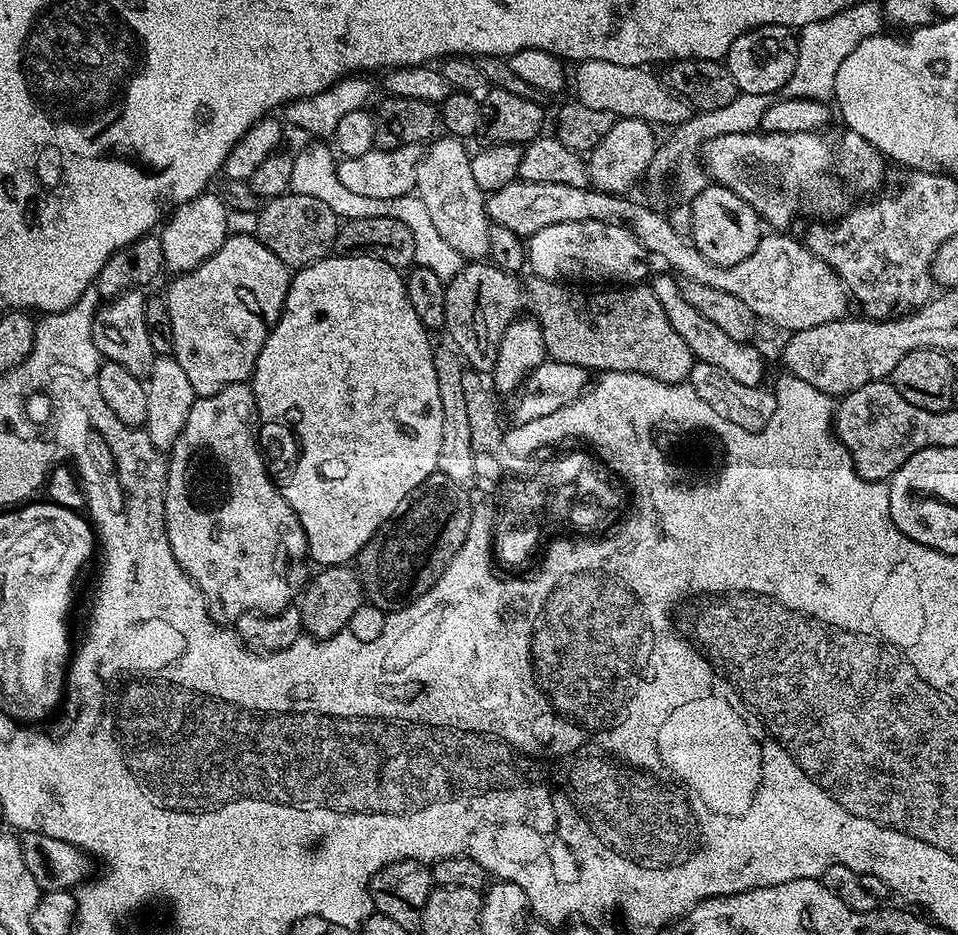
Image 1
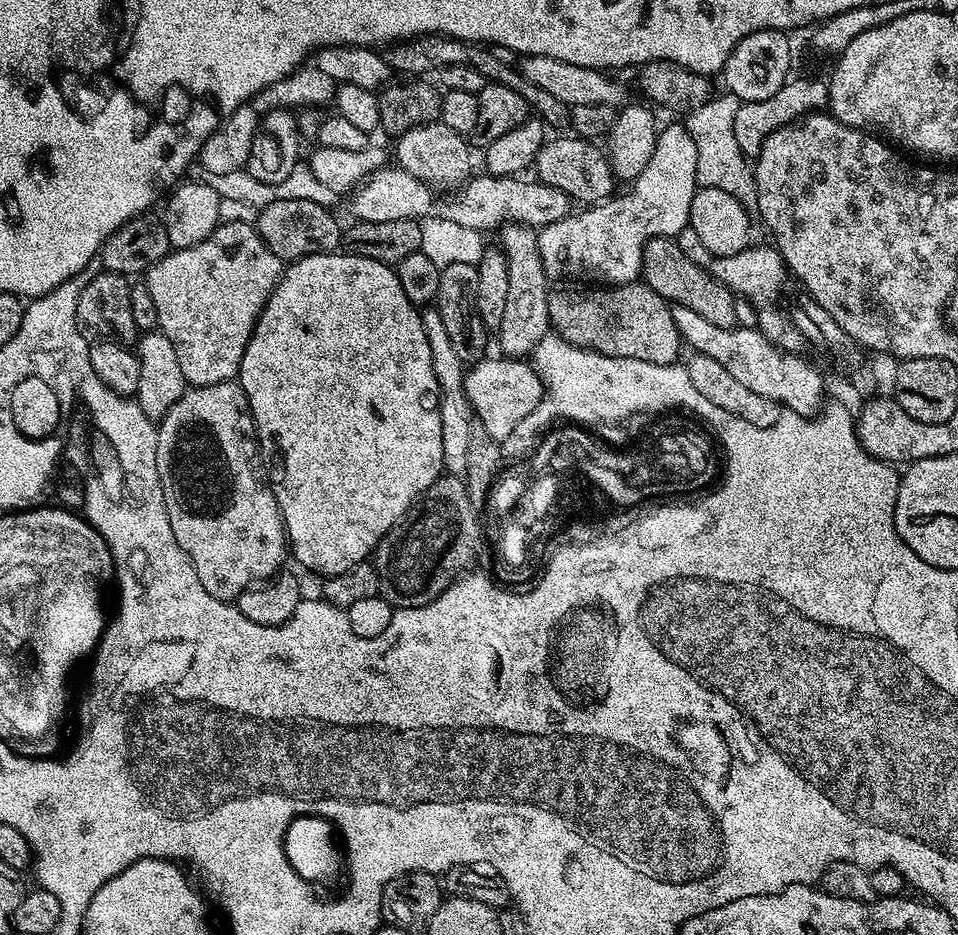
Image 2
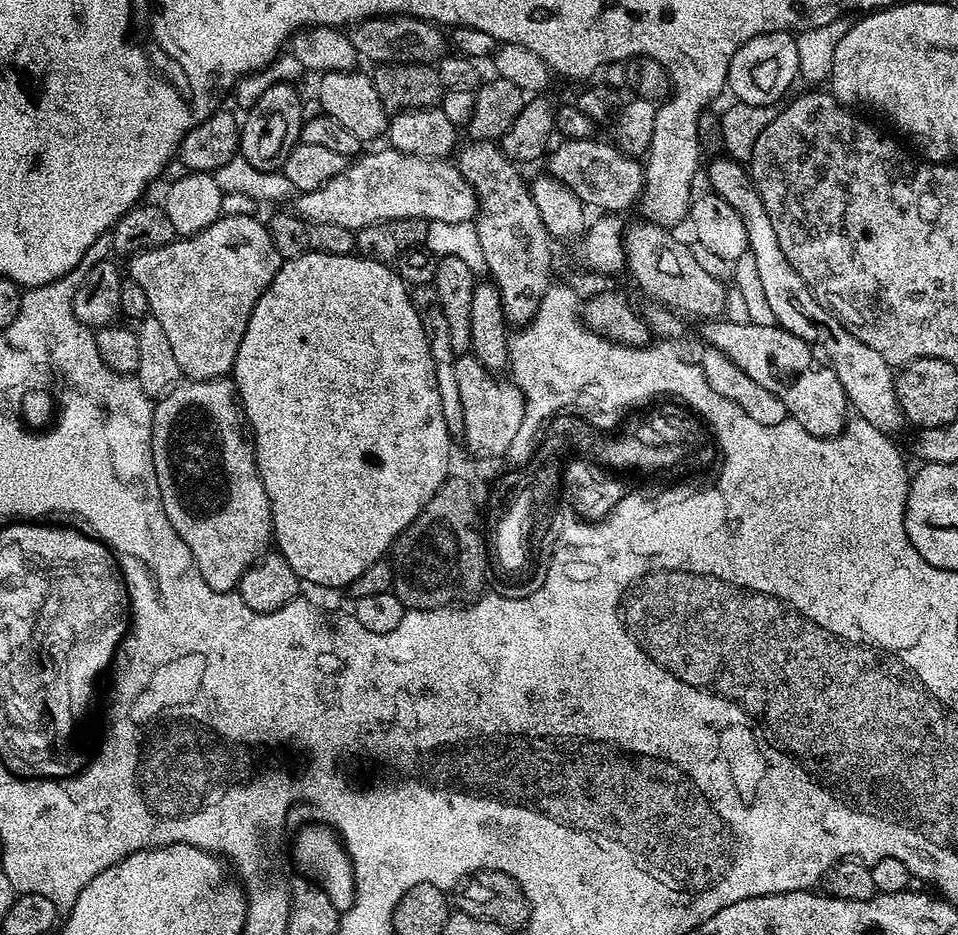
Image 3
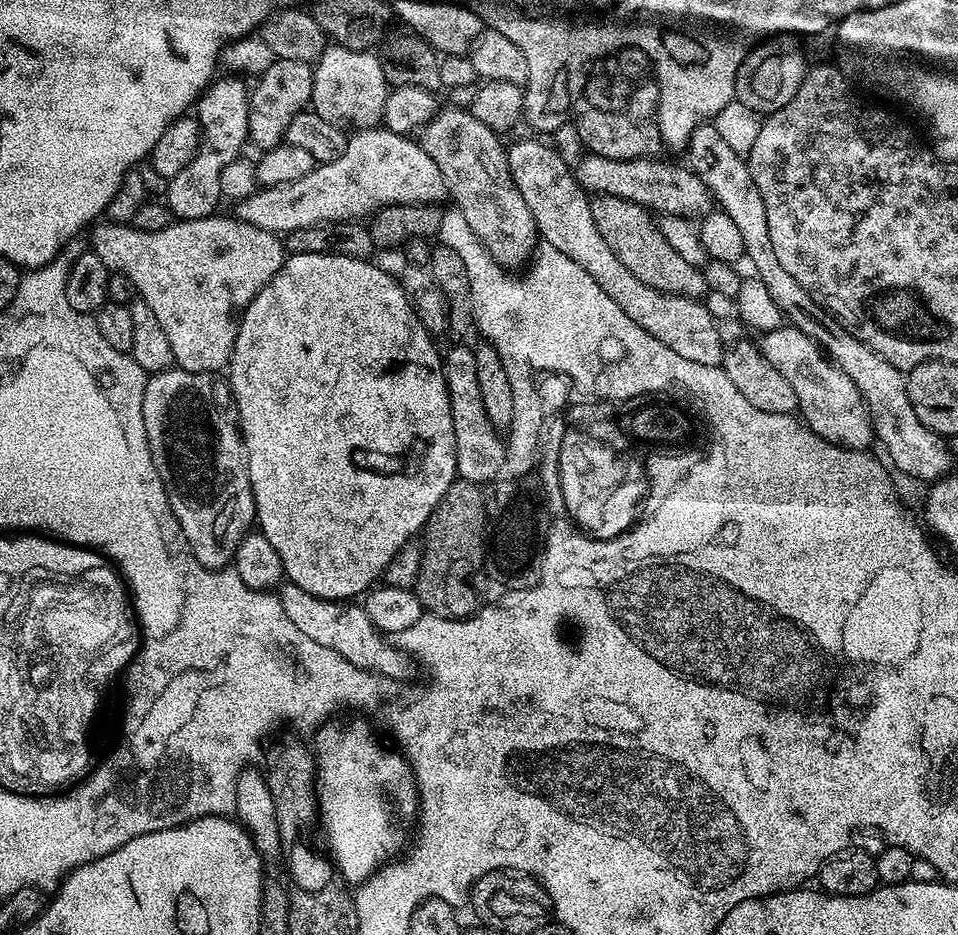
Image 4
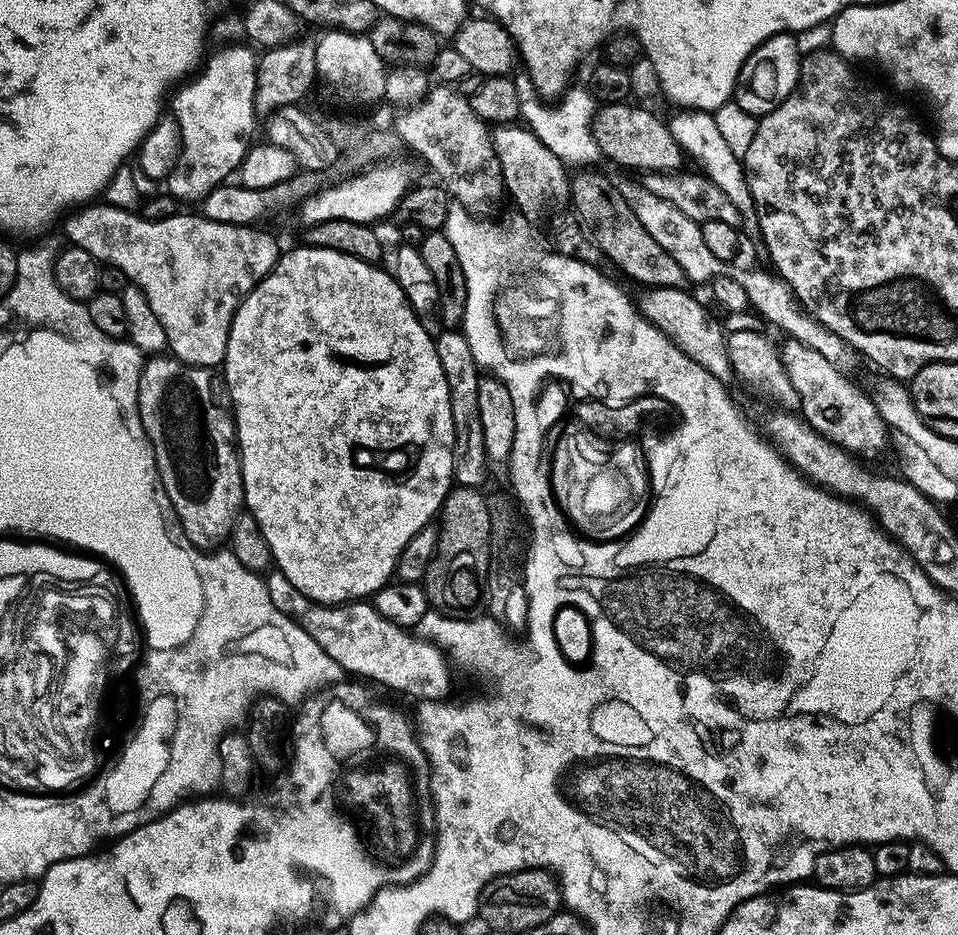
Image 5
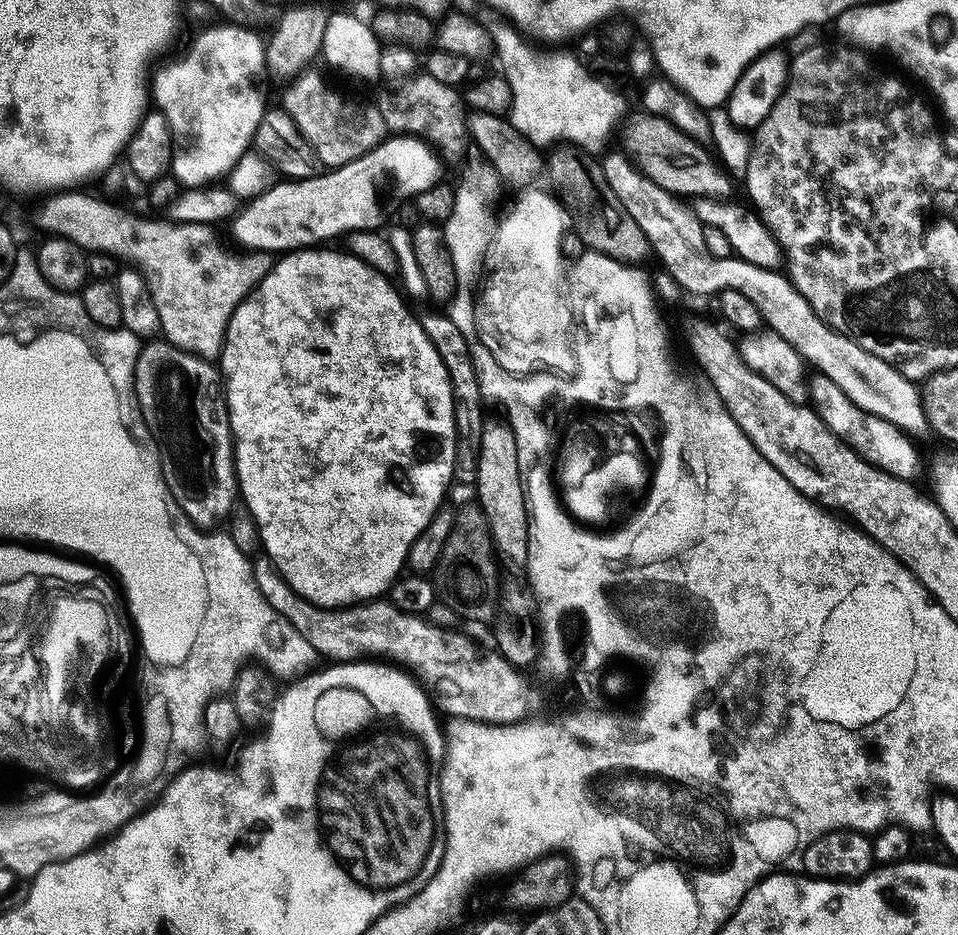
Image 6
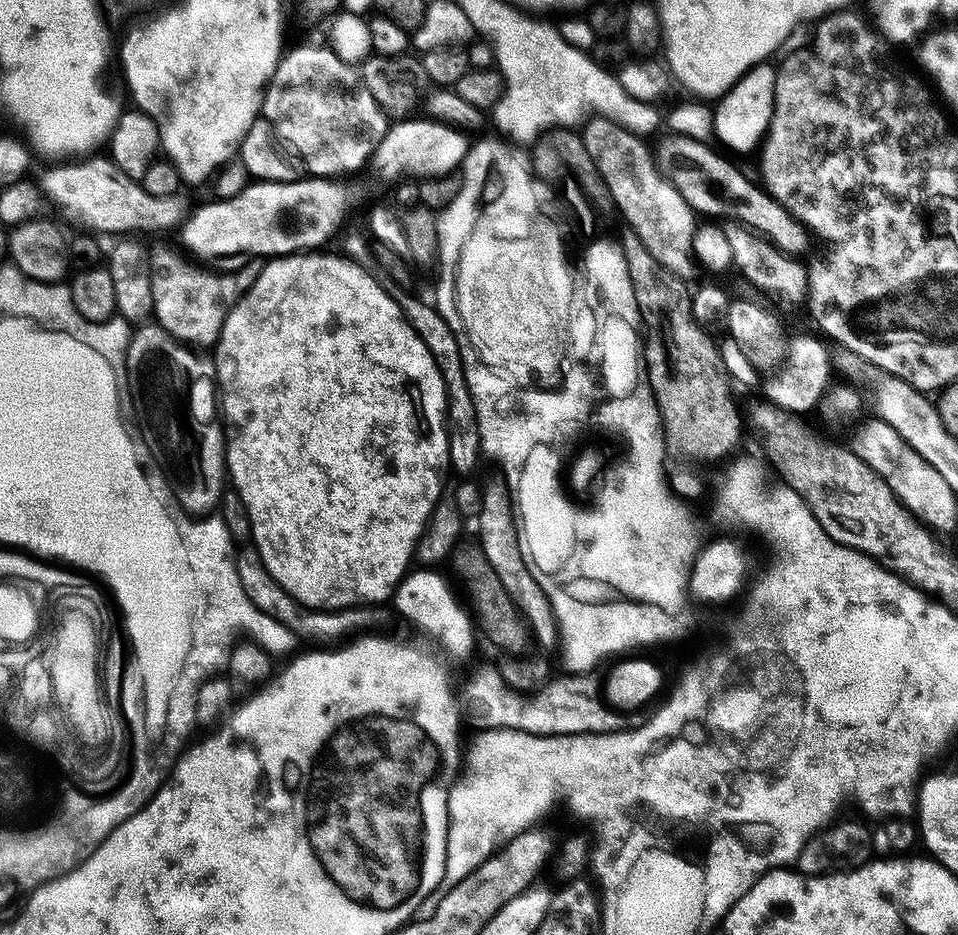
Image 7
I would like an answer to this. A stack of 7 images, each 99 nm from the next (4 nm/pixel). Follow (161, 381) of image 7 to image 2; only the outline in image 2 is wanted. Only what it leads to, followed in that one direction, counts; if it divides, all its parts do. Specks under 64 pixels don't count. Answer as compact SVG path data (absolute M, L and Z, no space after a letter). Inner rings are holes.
M227 380L205 388L189 387L178 402L170 406L156 429L158 474L170 530L174 530L178 546L182 546L194 562L202 586L206 586L214 598L229 602L234 602L248 588L271 580L285 567L284 559L287 561L290 556L275 491L264 485L256 469L256 448L244 433L247 412L248 400L238 382Z

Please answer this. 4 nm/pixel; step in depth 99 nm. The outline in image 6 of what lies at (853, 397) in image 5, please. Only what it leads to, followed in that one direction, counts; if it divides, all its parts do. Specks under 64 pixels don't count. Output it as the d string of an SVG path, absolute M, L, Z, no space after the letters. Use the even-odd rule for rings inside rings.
M816 374L810 380L810 404L816 409L817 414L822 418L822 422L828 427L843 444L854 449L867 464L873 464L875 468L880 468L886 474L890 474L899 480L909 482L915 481L915 476L920 472L920 456L916 453L913 437L886 422L886 418L878 418L850 402L830 378Z

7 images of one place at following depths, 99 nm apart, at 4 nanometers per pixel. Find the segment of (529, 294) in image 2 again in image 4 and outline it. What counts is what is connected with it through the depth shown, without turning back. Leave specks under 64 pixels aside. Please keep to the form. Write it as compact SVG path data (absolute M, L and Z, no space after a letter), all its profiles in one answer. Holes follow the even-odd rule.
M444 106L437 111L436 117L425 124L418 136L418 143L430 158L442 170L442 178L448 187L448 196L455 207L462 210L470 230L482 242L482 246L505 270L518 270L527 265L533 257L538 243L538 233L534 214L530 214L522 194L518 194L518 186L514 186L514 178L508 165L508 149L505 141L490 126L478 122L474 114L467 108Z

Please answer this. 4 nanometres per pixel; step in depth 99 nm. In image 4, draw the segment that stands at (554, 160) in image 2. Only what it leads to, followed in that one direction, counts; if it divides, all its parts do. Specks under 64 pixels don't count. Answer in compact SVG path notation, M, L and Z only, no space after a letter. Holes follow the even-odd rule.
M584 154L575 161L574 175L589 194L622 198L640 204L652 214L683 216L696 222L714 211L714 201L706 182L702 182L691 168L680 164L667 164L664 158L619 160Z

